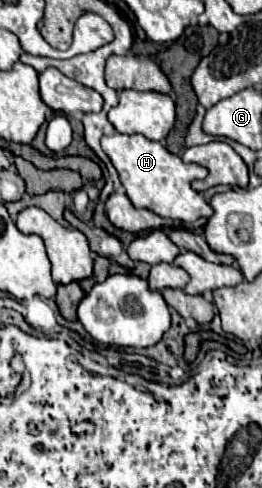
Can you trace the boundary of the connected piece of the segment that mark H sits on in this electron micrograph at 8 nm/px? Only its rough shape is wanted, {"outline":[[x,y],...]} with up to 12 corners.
{"outline":[[138,133],[102,137],[134,207],[196,221],[208,175]]}

